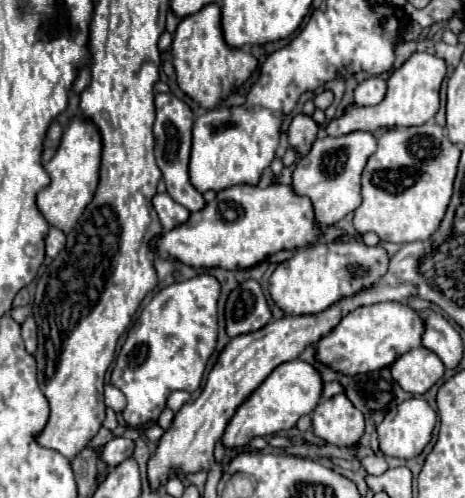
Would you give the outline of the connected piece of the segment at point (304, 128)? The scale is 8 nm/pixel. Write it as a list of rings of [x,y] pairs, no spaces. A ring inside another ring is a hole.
[[[300,113],[292,119],[288,129],[288,141],[290,141],[290,147],[296,151],[296,155],[304,157],[310,151],[316,139],[316,133],[318,133],[318,125],[314,123],[312,117]]]

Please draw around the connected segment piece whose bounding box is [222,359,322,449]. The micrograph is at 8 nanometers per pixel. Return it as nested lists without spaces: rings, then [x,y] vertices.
[[[294,359],[278,365],[266,381],[244,401],[234,417],[230,419],[222,443],[228,449],[244,447],[254,437],[268,437],[278,431],[288,431],[296,425],[296,421],[302,415],[308,415],[314,411],[314,407],[320,403],[322,397],[322,375],[306,361]]]

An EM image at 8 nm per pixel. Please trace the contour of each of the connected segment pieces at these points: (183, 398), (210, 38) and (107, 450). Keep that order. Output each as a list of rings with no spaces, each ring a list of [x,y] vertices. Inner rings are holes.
[[[174,391],[167,400],[167,407],[170,408],[174,413],[177,413],[180,408],[190,401],[191,394],[186,391]]]
[[[208,3],[198,13],[184,17],[178,23],[170,51],[178,87],[204,109],[220,105],[226,99],[226,95],[230,95],[240,83],[244,83],[258,67],[258,61],[252,53],[228,47],[228,43],[224,41],[218,3]]]
[[[114,437],[110,443],[106,443],[102,451],[102,459],[108,463],[108,467],[116,467],[134,453],[134,441],[124,437]]]

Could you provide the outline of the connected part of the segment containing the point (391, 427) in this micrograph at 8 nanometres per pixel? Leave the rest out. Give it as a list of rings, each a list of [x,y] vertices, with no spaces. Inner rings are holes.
[[[422,397],[406,399],[398,407],[394,407],[384,417],[384,421],[376,427],[378,439],[380,439],[380,451],[386,457],[396,457],[396,459],[414,459],[414,457],[418,457],[424,451],[424,447],[430,443],[430,439],[432,439],[436,419],[438,419],[436,411]]]

